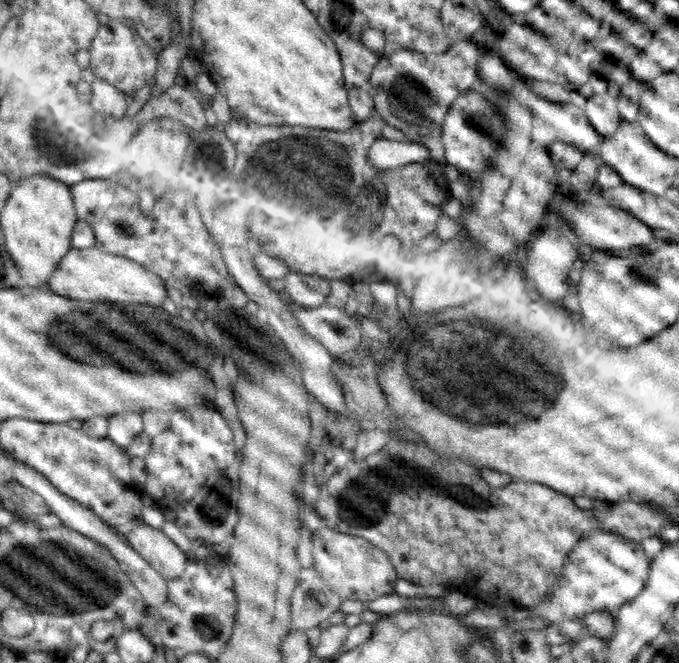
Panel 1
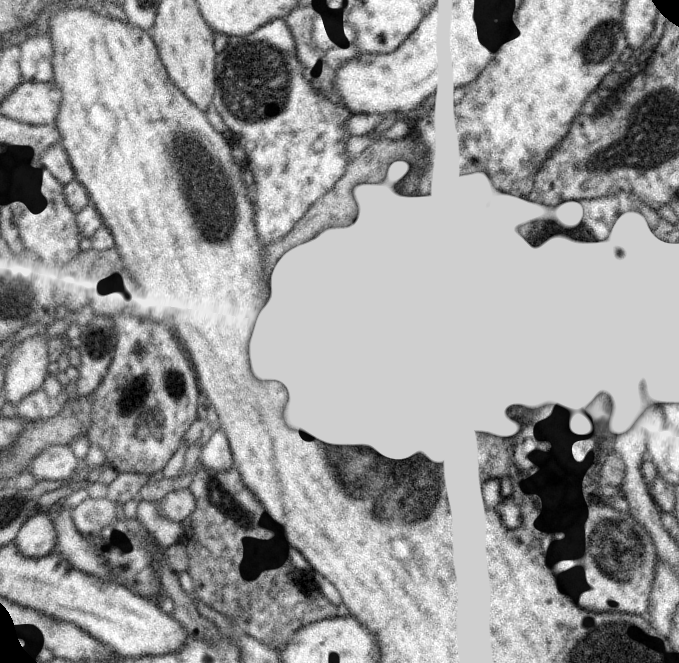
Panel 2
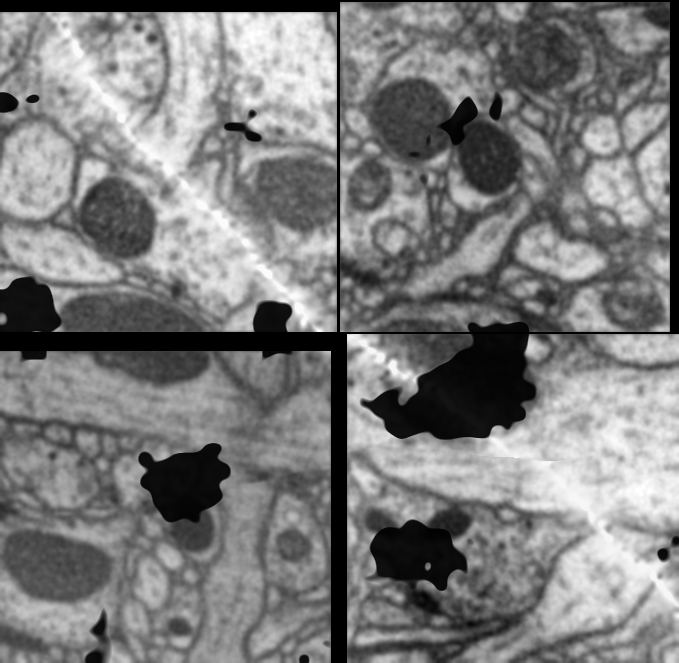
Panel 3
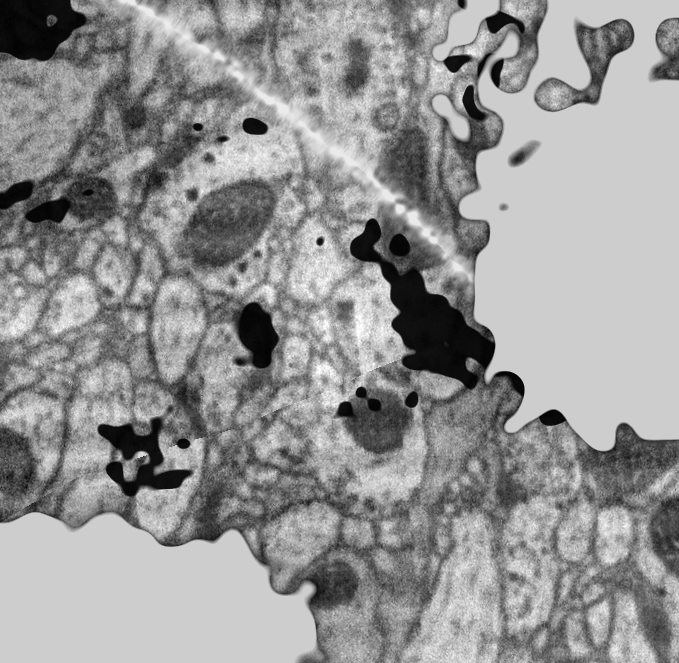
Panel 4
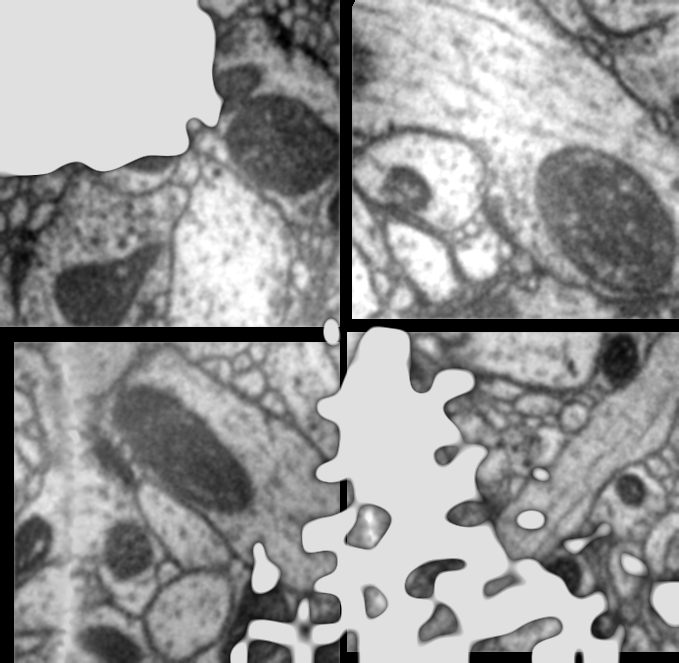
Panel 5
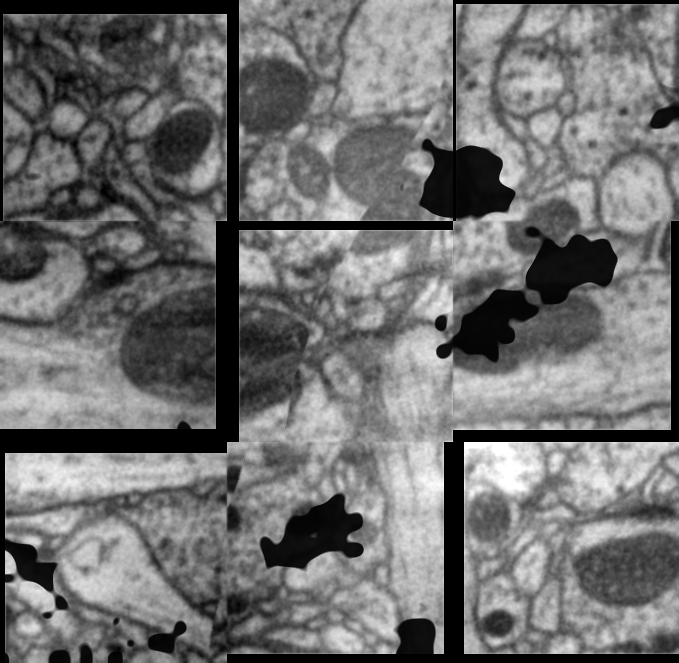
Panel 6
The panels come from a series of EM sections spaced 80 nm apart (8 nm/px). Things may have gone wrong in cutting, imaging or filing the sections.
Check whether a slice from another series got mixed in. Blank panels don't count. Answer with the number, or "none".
4

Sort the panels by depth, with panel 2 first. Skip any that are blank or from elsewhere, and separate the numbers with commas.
2, 3, 6, 5, 1

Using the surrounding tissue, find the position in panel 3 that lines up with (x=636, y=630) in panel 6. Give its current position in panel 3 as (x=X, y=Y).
(x=40, y=625)

